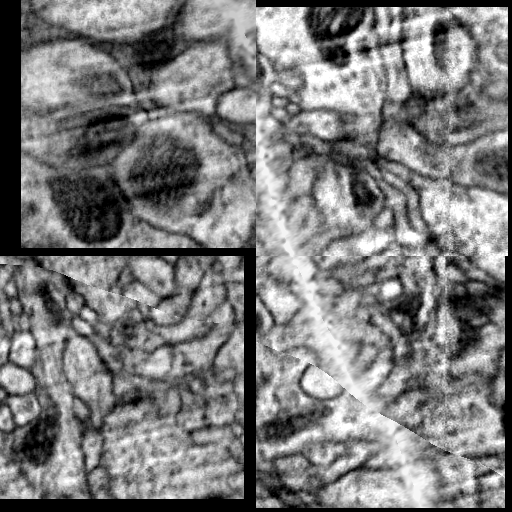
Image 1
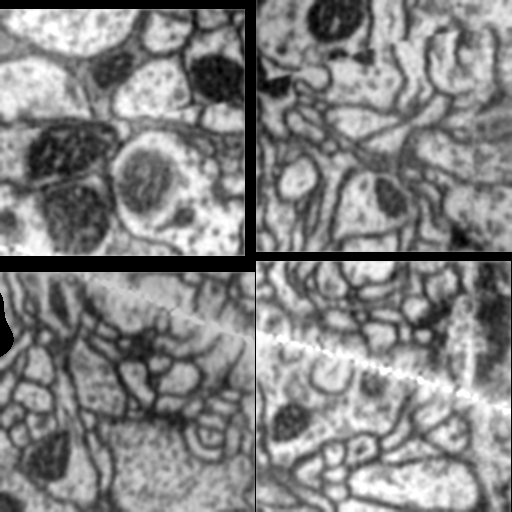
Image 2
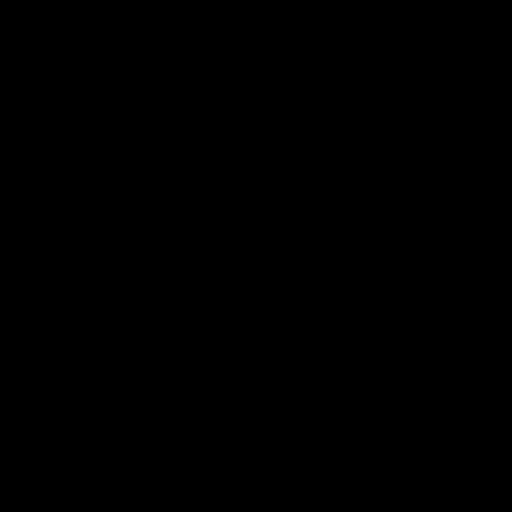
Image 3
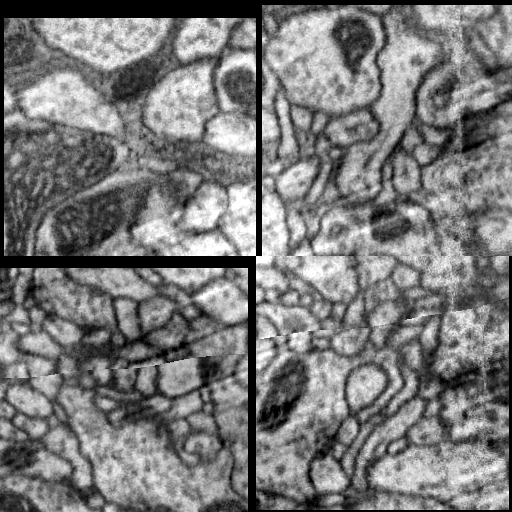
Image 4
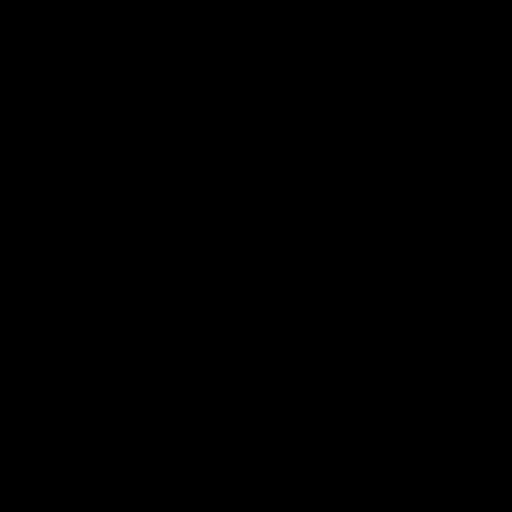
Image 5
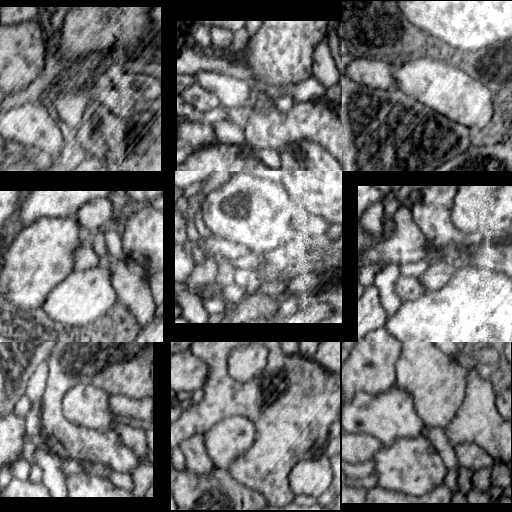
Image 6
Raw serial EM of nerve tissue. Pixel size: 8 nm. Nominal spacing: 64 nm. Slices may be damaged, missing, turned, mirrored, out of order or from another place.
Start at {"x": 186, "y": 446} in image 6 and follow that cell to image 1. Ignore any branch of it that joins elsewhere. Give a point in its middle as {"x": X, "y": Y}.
{"x": 190, "y": 417}

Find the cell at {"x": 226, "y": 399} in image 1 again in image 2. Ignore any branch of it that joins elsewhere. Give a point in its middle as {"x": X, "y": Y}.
{"x": 234, "y": 435}

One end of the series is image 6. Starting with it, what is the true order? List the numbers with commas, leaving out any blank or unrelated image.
6, 4, 2, 1

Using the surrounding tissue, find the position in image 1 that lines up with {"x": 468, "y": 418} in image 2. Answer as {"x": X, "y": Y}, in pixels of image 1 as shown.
{"x": 420, "y": 398}

